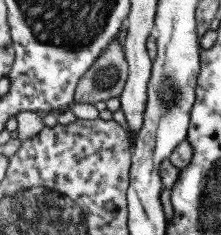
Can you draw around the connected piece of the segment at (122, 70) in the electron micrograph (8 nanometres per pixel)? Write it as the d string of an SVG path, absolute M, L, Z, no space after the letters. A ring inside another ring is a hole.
M116 34L116 38L108 44L108 50L80 78L73 102L95 105L96 102L119 97L128 75L129 64Z

